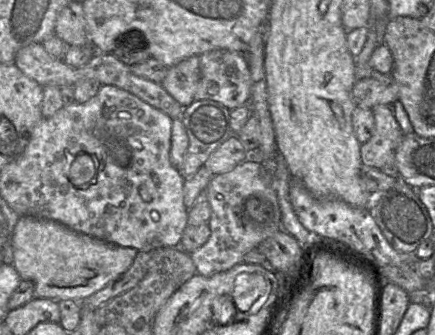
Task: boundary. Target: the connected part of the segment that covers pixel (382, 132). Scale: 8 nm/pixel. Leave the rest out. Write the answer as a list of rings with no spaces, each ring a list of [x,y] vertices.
[[[379,104],[373,107],[372,111],[374,132],[369,141],[361,145],[361,162],[384,172],[397,172],[395,153],[404,134],[391,105]]]

